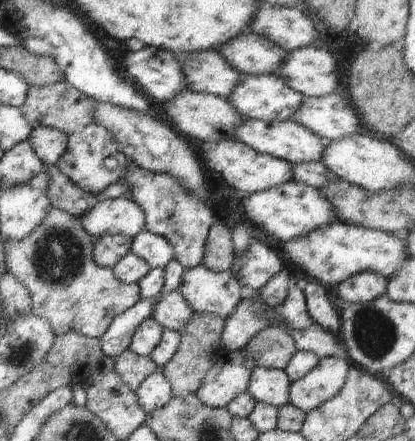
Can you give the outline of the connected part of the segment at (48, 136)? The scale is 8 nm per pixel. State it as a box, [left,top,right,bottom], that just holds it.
[28,127,68,167]

